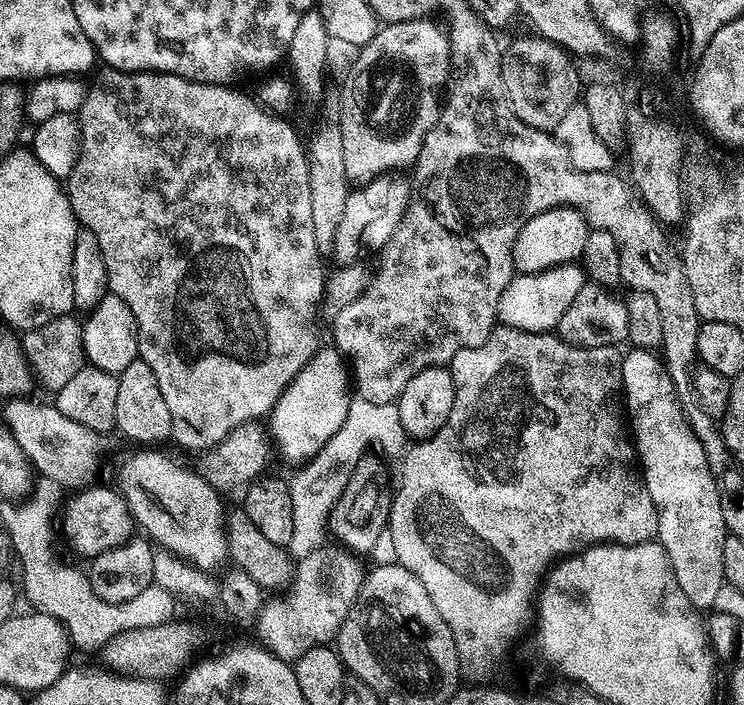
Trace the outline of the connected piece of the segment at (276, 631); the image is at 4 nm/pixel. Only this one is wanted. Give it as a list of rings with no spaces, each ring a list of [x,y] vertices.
[[[331,543],[299,557],[286,588],[288,596],[276,594],[273,600],[265,599],[255,617],[257,641],[278,658],[294,662],[306,650],[331,645],[364,585],[365,569],[348,568],[348,552]]]

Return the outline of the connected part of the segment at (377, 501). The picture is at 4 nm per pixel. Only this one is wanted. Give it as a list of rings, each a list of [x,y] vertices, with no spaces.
[[[373,454],[365,455],[364,459],[358,462],[358,466],[352,471],[350,482],[346,482],[346,490],[341,494],[336,508],[332,512],[332,519],[330,521],[331,535],[336,535],[335,539],[341,545],[351,548],[354,546],[360,552],[368,552],[380,540],[380,535],[385,535],[388,527],[388,515],[390,514],[390,506],[392,505],[392,493],[394,491],[393,485],[388,485],[388,468]]]

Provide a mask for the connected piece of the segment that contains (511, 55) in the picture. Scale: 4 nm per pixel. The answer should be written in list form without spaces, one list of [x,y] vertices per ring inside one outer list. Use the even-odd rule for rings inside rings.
[[[535,34],[513,44],[505,43],[500,54],[502,86],[506,86],[506,98],[514,114],[543,132],[559,129],[566,114],[574,111],[582,96],[580,72],[575,63],[577,61],[560,45]]]

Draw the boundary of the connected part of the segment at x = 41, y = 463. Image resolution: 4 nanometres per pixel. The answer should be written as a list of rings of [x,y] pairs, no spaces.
[[[13,398],[7,401],[8,417],[6,423],[9,430],[14,434],[18,446],[26,454],[29,464],[37,473],[41,472],[44,480],[52,480],[59,484],[61,489],[83,490],[91,488],[97,483],[96,475],[100,472],[100,440],[101,433],[90,430],[78,422],[70,422],[66,414],[62,414],[51,403],[34,404],[28,401],[28,398]]]

